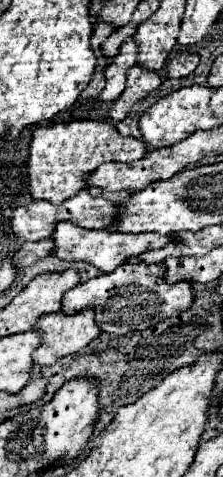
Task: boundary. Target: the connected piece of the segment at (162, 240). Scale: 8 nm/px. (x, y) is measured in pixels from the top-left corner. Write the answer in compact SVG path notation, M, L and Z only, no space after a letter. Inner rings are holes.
M58 222L58 226L54 226L52 240L54 240L52 256L66 262L88 262L102 272L112 272L130 256L138 256L146 250L156 250L156 248L166 246L172 240L172 236L162 236L154 232L122 234L122 232L108 232L108 230L86 230L86 228L78 228L72 222Z

